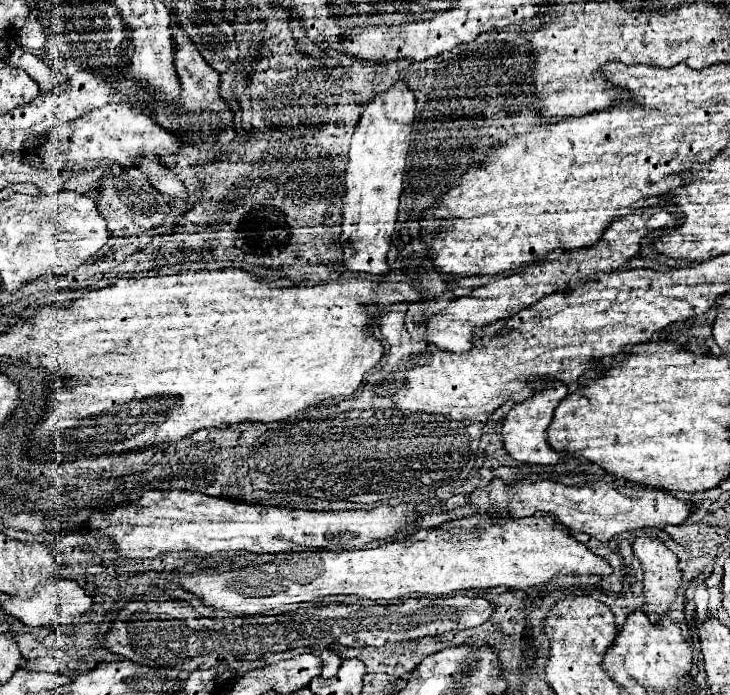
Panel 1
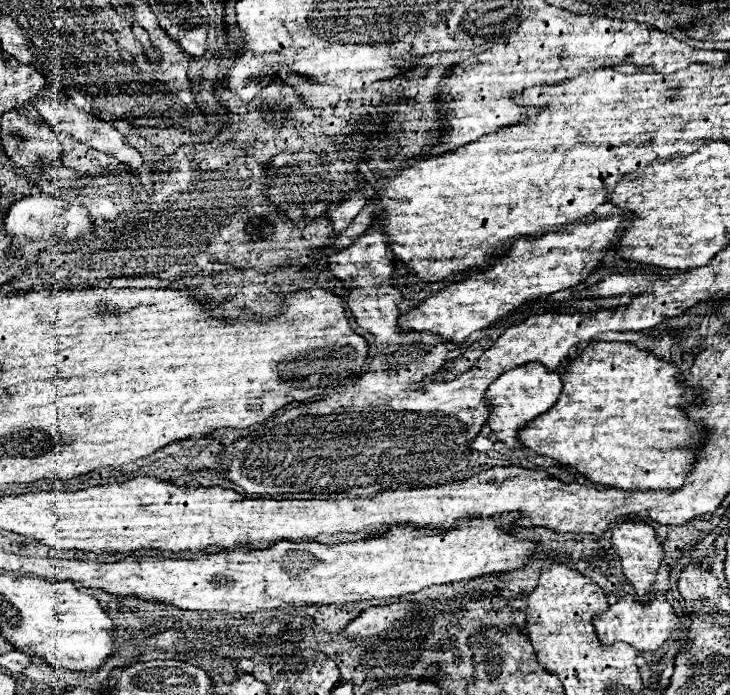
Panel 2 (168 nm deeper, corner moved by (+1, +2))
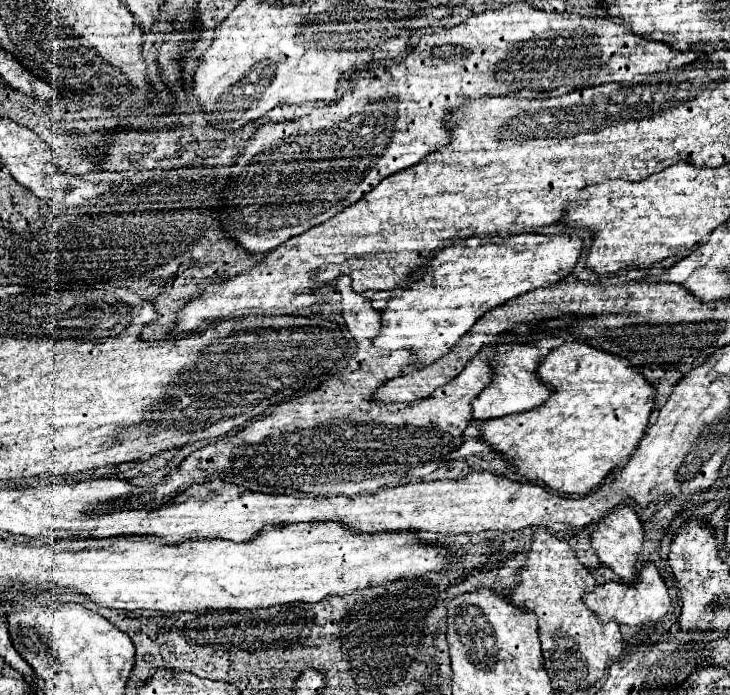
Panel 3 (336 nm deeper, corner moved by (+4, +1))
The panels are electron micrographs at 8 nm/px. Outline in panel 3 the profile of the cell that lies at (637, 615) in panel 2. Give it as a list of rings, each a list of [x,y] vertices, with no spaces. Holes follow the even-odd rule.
[[[649,562],[645,564],[639,574],[637,582],[633,586],[621,584],[621,582],[607,582],[603,586],[597,586],[593,592],[589,592],[583,598],[585,606],[601,620],[609,622],[615,620],[621,626],[633,626],[633,628],[645,628],[645,626],[655,626],[659,620],[663,620],[669,610],[671,610],[671,598],[667,594],[667,586],[663,584],[657,568]]]

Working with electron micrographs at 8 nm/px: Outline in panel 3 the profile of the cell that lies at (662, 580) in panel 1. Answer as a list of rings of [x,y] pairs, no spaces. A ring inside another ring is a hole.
[[[619,506],[619,508],[615,508],[611,514],[607,514],[607,516],[595,526],[595,530],[593,530],[593,534],[591,534],[591,544],[593,544],[593,548],[597,550],[599,560],[601,560],[605,566],[609,566],[625,584],[631,584],[631,582],[637,580],[635,564],[637,564],[637,558],[639,558],[643,540],[645,540],[643,524],[641,524],[637,512],[635,512],[631,506]]]

